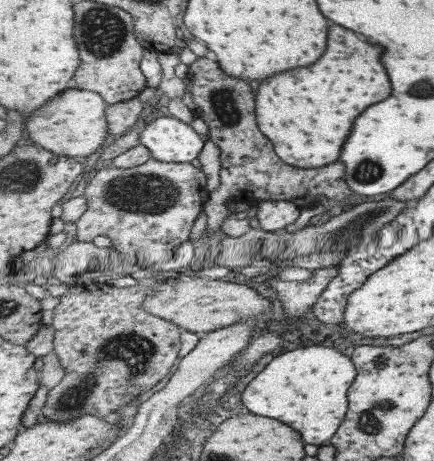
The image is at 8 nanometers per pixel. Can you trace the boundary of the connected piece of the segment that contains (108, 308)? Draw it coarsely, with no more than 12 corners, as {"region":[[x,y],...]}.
{"region":[[147,285],[82,287],[54,309],[66,377],[48,420],[145,398],[180,361],[184,329]]}

